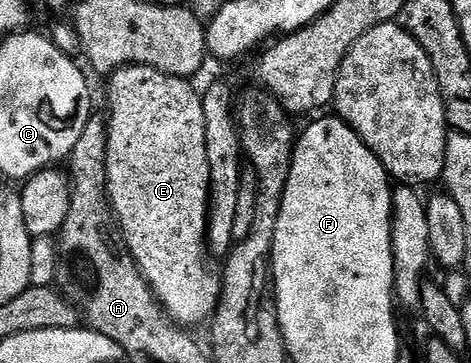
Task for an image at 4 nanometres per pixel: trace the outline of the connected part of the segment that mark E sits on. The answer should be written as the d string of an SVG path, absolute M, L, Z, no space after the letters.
M123 67L112 72L107 83L108 202L112 204L112 213L124 236L124 243L173 323L188 329L199 323L207 324L216 312L220 293L214 289L214 279L212 283L208 263L204 260L210 160L206 157L206 113L201 92L196 92L189 80L162 73L153 67Z

